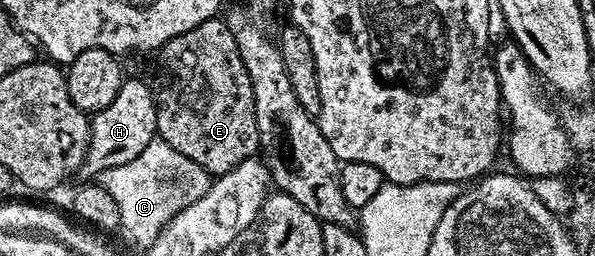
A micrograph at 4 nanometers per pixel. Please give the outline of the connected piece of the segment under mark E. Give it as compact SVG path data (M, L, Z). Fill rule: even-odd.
M224 18L187 29L161 46L156 55L157 84L151 88L157 106L157 135L167 145L213 177L227 173L258 150L259 136L251 129L246 112L241 112L241 99L251 95L249 74Z

